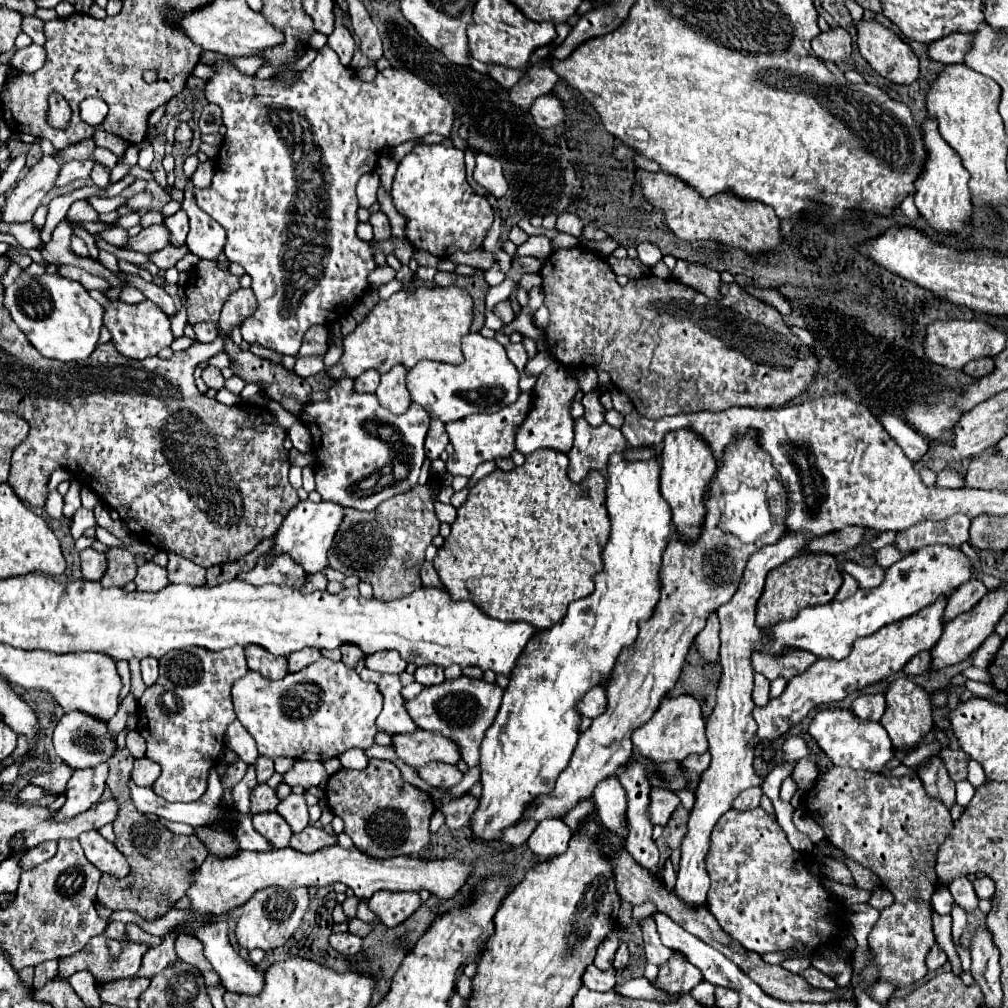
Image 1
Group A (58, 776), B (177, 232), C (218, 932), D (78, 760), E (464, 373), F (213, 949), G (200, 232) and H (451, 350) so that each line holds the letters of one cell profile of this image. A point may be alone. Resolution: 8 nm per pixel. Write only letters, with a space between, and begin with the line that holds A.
A
B
C F
D
E
G
H

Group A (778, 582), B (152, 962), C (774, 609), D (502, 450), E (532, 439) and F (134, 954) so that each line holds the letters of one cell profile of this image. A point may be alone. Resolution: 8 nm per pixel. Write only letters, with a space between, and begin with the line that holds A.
A C
B
D
E
F

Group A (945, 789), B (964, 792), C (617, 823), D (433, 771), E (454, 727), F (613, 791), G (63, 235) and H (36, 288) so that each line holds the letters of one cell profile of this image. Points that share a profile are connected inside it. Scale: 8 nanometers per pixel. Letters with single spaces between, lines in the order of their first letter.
A
B
C F
D
E
G
H

